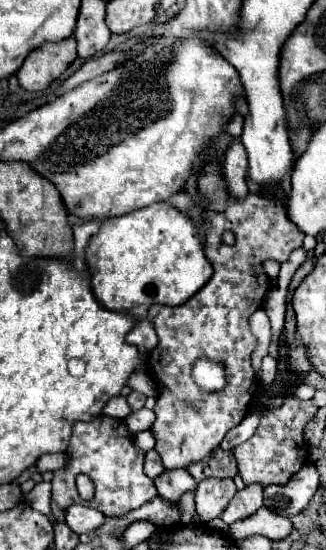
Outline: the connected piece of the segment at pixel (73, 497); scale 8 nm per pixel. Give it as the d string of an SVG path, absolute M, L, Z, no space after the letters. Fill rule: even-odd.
M98 415L92 421L76 421L72 425L72 437L66 449L66 467L54 471L52 477L52 501L60 509L68 509L74 503L98 509L106 517L124 517L142 503L158 497L156 485L142 471L144 453L136 447L134 435L130 433L124 419ZM76 475L88 475L94 483L94 499L82 501L76 491Z

